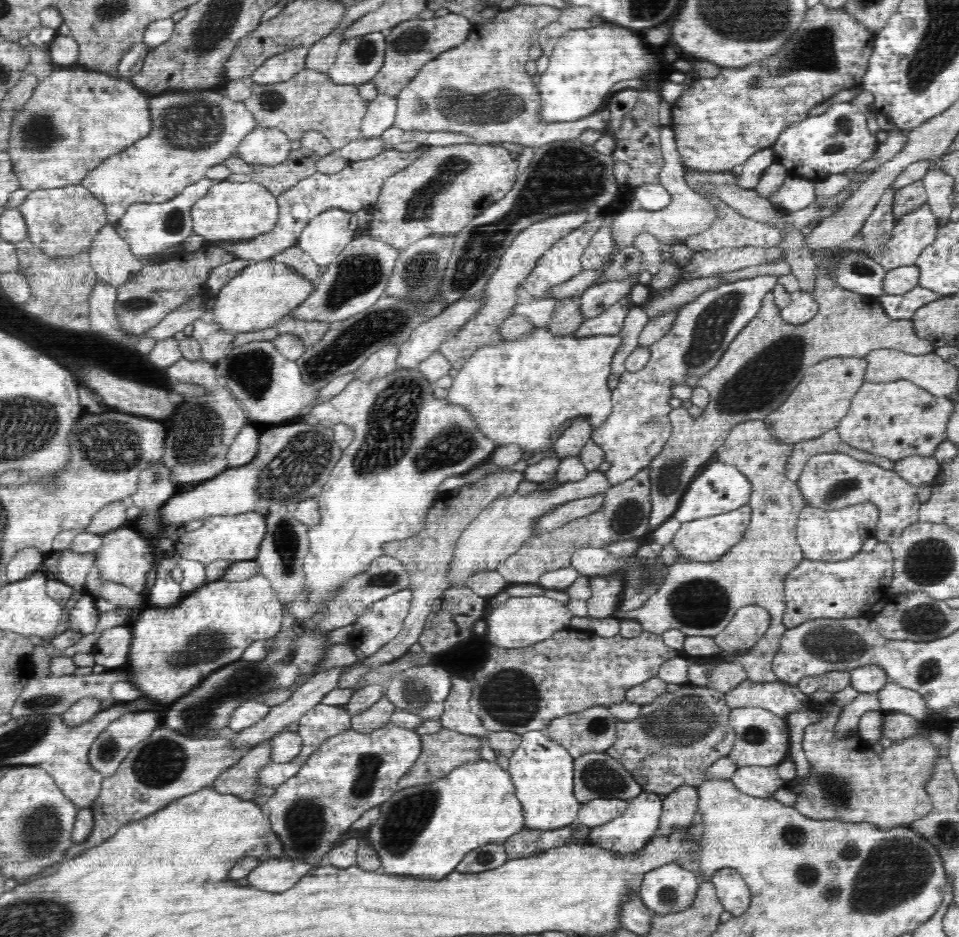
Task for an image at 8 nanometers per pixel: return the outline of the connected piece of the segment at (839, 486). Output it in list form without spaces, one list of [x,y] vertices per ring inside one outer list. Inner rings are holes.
[[[821,453],[812,456],[804,466],[796,485],[804,495],[807,504],[820,510],[840,510],[840,508],[854,506],[854,504],[860,504],[860,502],[871,502],[879,510],[879,519],[876,528],[873,530],[873,538],[884,543],[894,543],[904,532],[904,528],[908,528],[910,524],[919,520],[919,510],[922,502],[918,498],[916,487],[901,478],[895,471],[886,471],[877,465],[856,460],[843,453]]]

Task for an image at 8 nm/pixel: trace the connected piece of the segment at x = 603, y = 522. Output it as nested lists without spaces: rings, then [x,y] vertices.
[[[649,468],[640,470],[633,478],[620,484],[612,485],[605,492],[602,506],[591,515],[572,520],[552,532],[530,537],[527,542],[504,562],[500,562],[497,571],[509,584],[536,584],[544,573],[571,566],[572,554],[591,545],[602,548],[620,540],[630,538],[645,539],[649,530],[651,515],[651,481]]]

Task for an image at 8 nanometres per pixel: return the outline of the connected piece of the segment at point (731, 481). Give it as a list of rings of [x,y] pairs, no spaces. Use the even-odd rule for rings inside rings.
[[[715,459],[694,478],[672,517],[682,524],[716,516],[717,514],[724,514],[748,505],[751,494],[752,484],[742,472],[739,472],[730,464],[724,464],[722,461]]]

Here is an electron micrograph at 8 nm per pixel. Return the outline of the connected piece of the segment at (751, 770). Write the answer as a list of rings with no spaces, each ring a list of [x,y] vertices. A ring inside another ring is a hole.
[[[767,766],[737,767],[730,779],[740,792],[766,799],[772,799],[772,794],[787,784],[777,778],[775,768]]]

